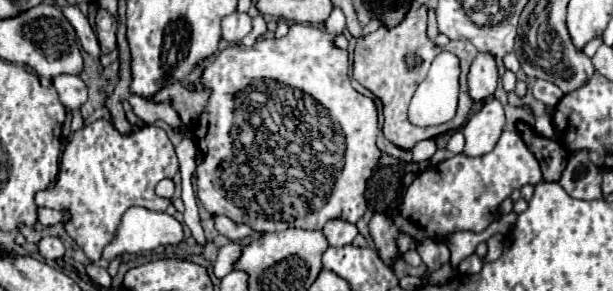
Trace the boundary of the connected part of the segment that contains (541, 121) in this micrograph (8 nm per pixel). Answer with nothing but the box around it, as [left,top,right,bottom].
[534,114,556,138]

